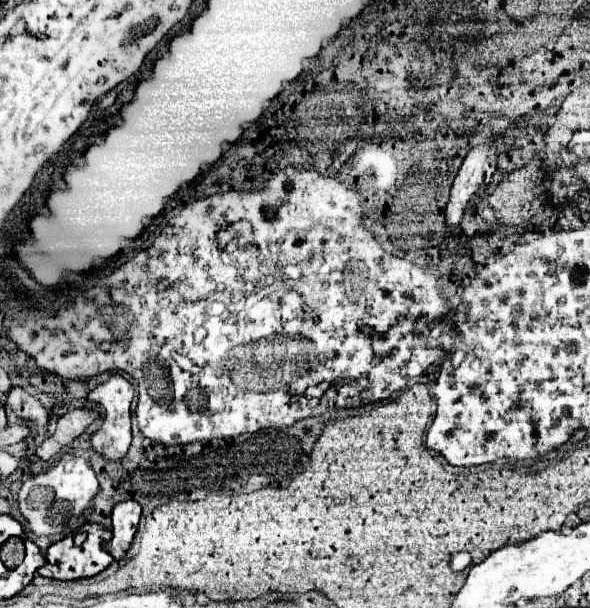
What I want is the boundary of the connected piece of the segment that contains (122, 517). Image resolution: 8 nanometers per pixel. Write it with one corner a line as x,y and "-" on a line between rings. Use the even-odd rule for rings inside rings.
135,500
119,502
113,508
113,530
111,530
113,538
111,538
109,550
115,560
121,560
129,550
133,536
137,532
139,518
141,518
141,506

